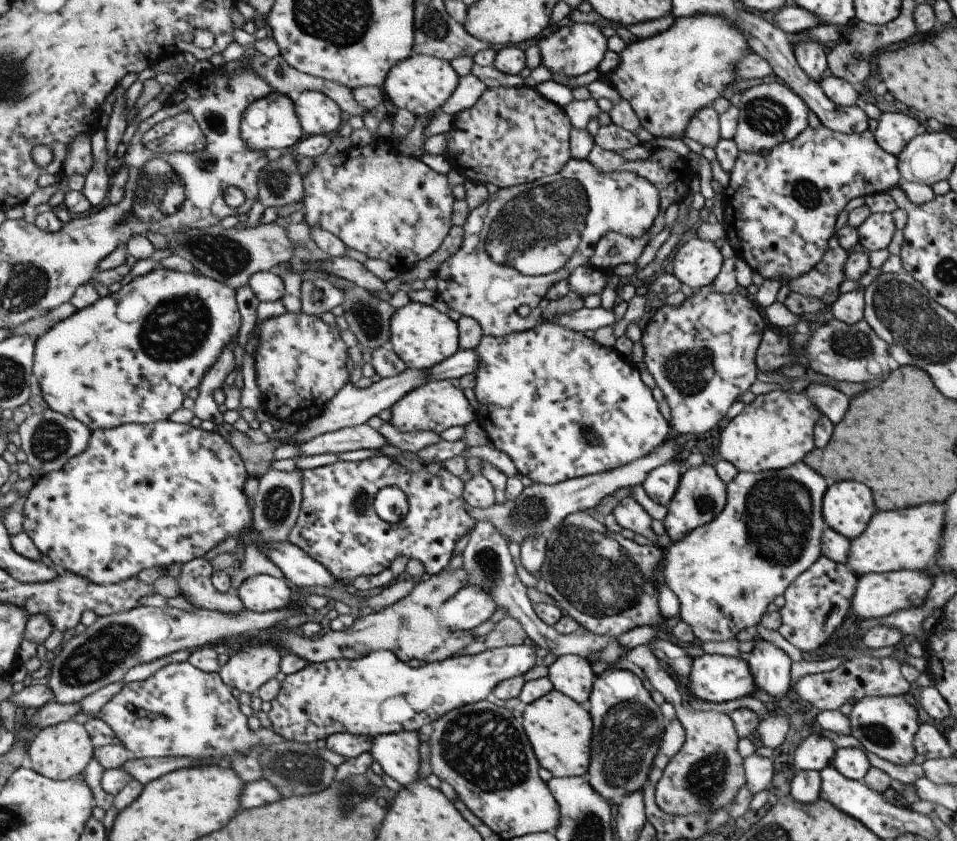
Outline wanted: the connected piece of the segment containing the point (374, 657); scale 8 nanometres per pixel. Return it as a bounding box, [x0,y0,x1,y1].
[268,643,542,742]

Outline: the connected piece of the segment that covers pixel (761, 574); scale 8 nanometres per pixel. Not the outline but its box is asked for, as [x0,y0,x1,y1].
[660,461,827,642]

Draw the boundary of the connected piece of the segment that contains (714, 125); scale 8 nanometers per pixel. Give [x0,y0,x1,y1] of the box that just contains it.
[684,107,721,148]

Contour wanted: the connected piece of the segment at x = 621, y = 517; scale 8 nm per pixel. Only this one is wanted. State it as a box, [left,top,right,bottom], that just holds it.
[612,497,657,546]

